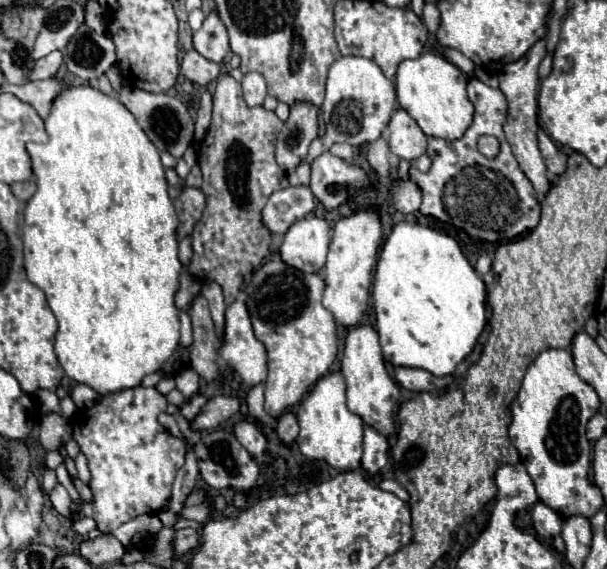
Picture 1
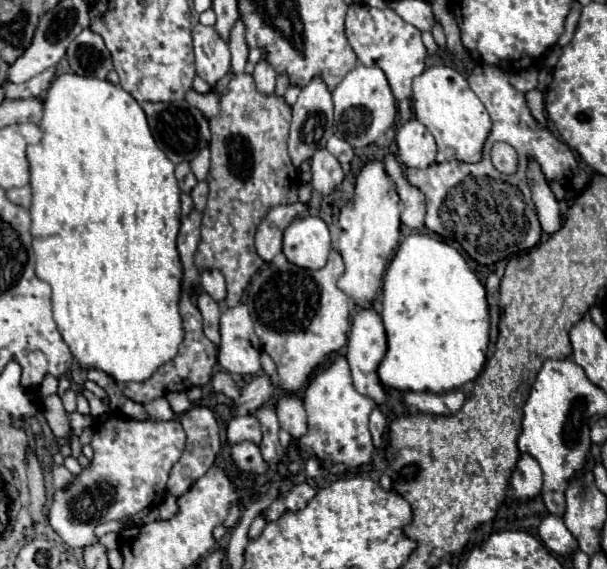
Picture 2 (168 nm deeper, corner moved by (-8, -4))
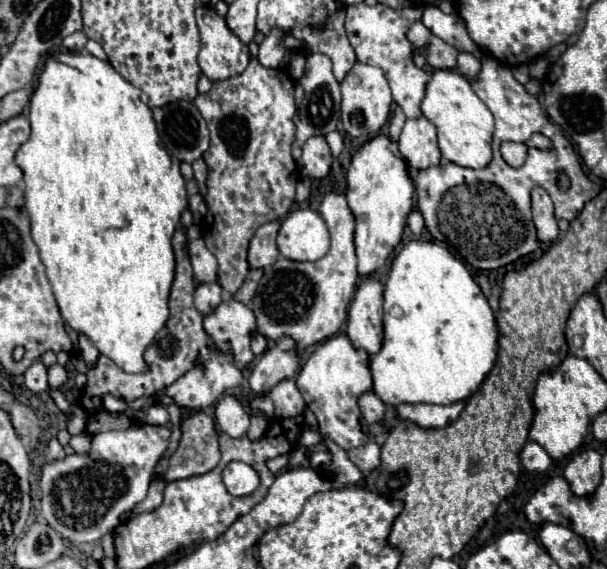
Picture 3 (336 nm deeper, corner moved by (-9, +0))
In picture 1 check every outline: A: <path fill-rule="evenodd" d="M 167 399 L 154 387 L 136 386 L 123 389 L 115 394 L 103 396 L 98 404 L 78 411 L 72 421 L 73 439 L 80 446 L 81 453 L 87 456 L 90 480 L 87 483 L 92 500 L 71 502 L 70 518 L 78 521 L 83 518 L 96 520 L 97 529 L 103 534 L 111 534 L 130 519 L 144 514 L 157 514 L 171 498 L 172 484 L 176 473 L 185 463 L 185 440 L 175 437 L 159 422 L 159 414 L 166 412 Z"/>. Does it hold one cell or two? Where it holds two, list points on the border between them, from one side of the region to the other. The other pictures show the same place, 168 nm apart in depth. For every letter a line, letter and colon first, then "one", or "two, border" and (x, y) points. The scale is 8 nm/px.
A: one

